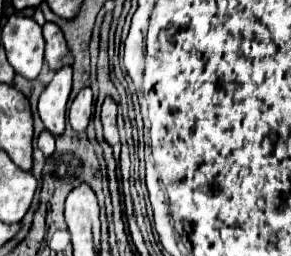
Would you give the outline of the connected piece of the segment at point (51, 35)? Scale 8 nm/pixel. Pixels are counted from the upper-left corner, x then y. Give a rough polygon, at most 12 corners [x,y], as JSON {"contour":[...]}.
{"contour":[[44,24],[46,62],[50,70],[70,56],[60,26]]}

